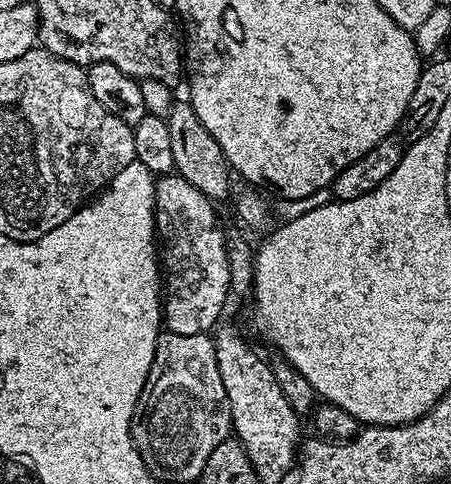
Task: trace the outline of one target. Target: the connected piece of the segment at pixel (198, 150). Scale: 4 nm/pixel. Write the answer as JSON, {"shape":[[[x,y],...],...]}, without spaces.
{"shape":[[[176,100],[174,107],[166,115],[169,127],[169,140],[173,151],[174,172],[184,177],[201,195],[205,195],[212,203],[219,203],[223,196],[230,194],[233,189],[231,177],[233,170],[225,159],[225,151],[221,151],[221,143],[209,135],[205,123],[197,119],[197,111],[193,111],[190,100]]]}

